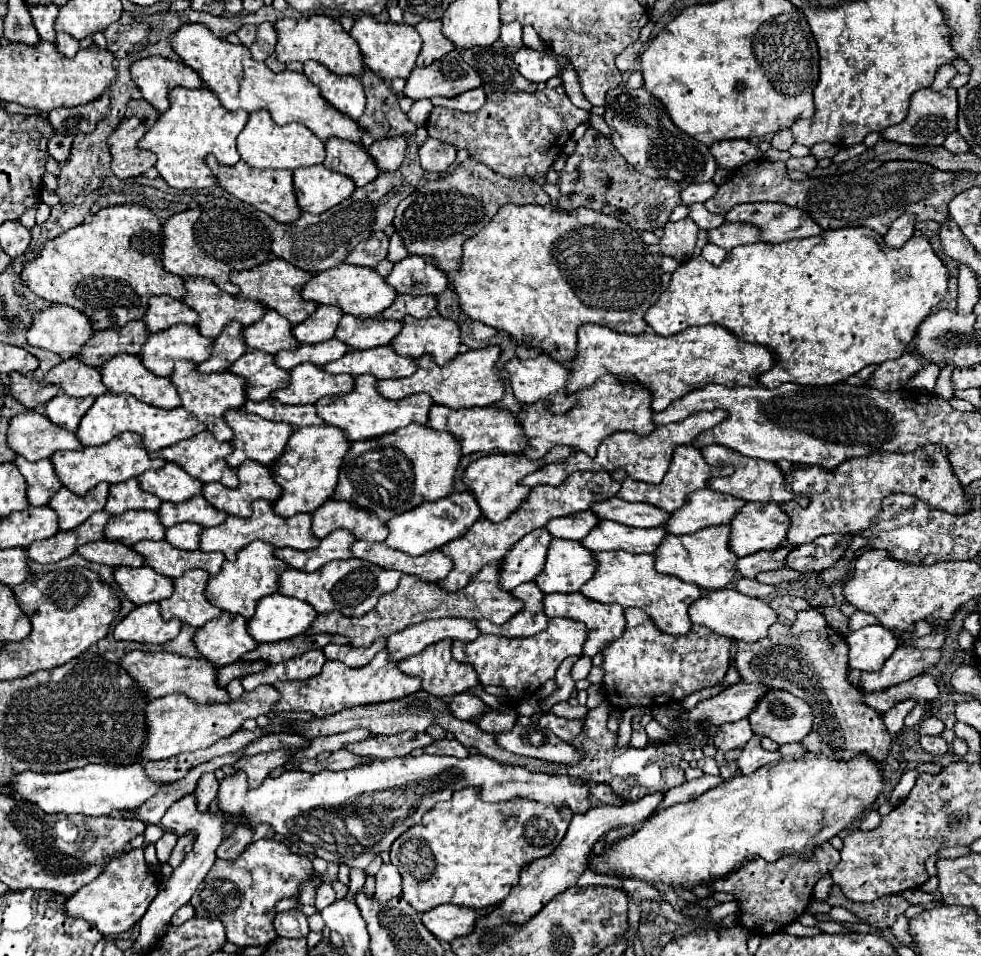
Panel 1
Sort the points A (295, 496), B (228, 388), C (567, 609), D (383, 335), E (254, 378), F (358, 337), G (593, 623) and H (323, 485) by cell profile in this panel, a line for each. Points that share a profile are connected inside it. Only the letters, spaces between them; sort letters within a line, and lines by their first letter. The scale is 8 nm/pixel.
A H
B
C G
D F
E

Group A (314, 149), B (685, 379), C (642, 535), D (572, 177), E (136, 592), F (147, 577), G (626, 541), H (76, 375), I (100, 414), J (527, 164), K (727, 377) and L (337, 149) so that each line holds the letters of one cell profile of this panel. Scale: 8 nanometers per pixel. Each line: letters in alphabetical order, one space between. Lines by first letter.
A
B K
C G
D
E F
H
I
J
L

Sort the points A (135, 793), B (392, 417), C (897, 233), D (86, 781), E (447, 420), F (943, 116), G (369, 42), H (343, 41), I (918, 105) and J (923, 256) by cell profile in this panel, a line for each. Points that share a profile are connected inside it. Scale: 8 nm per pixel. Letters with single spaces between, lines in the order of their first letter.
A D
B
C
E
F I
G
H
J

